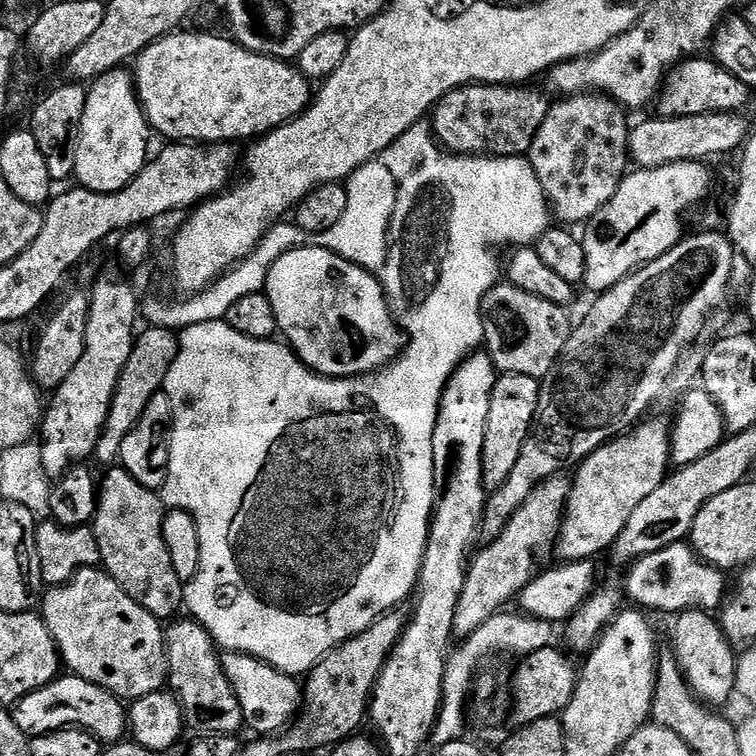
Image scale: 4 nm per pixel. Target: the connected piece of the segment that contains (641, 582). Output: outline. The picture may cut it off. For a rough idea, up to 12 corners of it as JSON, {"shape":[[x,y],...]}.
{"shape":[[687,543],[640,557],[623,591],[641,609],[717,609],[725,573]]}

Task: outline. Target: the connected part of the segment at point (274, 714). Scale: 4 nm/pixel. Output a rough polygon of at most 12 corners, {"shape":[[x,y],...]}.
{"shape":[[241,652],[220,661],[245,725],[279,734],[297,719],[297,677]]}

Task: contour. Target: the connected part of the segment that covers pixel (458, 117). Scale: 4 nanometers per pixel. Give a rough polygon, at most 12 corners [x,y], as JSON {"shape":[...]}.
{"shape":[[527,83],[465,84],[430,113],[457,156],[527,157],[550,107]]}

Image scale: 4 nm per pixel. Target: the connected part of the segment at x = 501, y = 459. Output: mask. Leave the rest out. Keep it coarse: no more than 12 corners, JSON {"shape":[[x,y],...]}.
{"shape":[[497,379],[482,450],[484,487],[510,478],[540,381]]}

